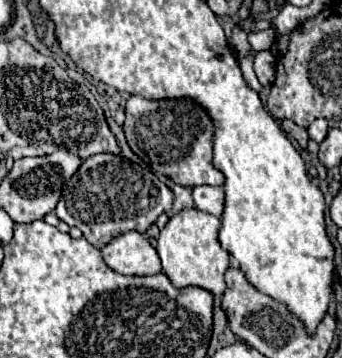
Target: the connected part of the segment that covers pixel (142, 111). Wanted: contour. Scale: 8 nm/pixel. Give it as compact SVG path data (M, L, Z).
M138 95L128 97L128 113L124 121L124 133L128 145L136 151L136 141L142 145L150 157L154 173L166 175L178 185L196 187L196 185L222 185L224 175L212 165L212 141L214 141L214 123L208 111L198 105L194 99L144 99Z

